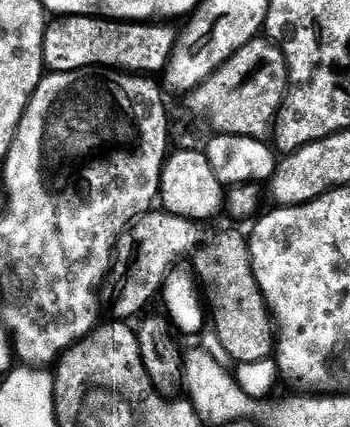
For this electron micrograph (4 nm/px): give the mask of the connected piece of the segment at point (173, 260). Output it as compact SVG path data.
M153 210L124 233L122 240L132 252L137 252L136 260L140 264L124 264L115 269L114 276L120 279L120 289L116 292L116 316L120 322L131 321L131 316L139 317L144 307L152 299L161 295L164 281L172 269L181 263L183 256L191 257L201 247L204 232L199 223L175 216L163 210Z

